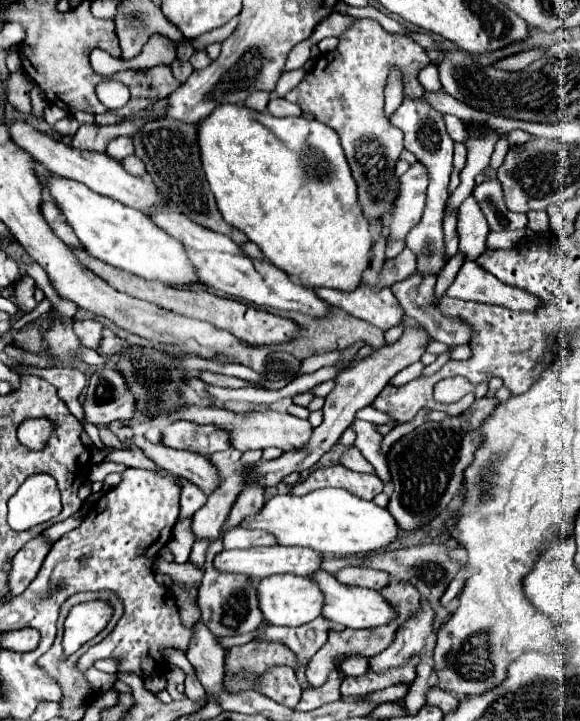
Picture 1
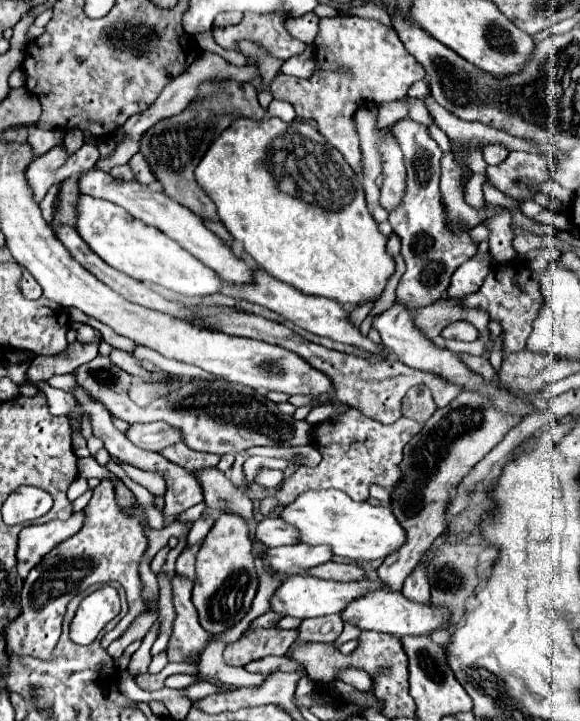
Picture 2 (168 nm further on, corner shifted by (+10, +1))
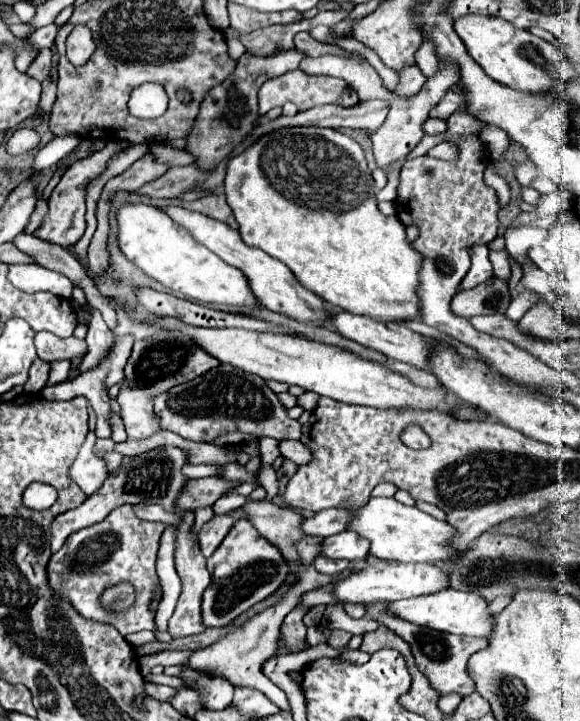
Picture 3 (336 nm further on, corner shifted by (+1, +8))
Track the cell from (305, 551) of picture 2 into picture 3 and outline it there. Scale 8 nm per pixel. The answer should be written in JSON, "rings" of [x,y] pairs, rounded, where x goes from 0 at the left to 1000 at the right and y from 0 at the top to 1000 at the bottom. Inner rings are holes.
{"rings":[[[584,738],[578,743],[557,746],[553,752],[553,768],[564,774],[595,774],[595,777],[616,777],[633,774],[636,752],[616,743],[612,738]]]}

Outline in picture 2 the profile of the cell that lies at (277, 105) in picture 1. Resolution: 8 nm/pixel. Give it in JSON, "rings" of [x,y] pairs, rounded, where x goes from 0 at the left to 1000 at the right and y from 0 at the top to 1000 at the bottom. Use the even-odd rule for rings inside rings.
{"rings":[[[469,140],[462,148],[462,160],[500,171],[500,168],[507,168],[507,148],[500,148],[500,143],[493,143],[493,140]]]}

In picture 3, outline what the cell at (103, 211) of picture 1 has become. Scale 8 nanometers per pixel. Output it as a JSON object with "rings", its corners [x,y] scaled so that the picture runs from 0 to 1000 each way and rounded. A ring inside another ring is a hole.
{"rings":[[[212,283],[202,297],[202,336],[209,350],[253,383],[281,397],[319,408],[336,419],[395,422],[395,424],[440,424],[443,413],[426,397],[416,374],[388,366],[378,355],[336,336],[329,325],[302,311],[284,294],[253,283]]]}

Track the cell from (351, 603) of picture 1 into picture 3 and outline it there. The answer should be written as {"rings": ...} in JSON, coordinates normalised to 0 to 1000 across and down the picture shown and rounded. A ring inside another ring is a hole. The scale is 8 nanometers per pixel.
{"rings":[[[764,818],[764,821],[747,821],[740,827],[716,827],[702,832],[681,832],[667,838],[667,849],[678,854],[688,854],[709,865],[774,877],[774,879],[791,879],[791,882],[843,882],[847,868],[850,868],[850,854],[840,852],[840,835],[812,821],[795,821],[795,818]]]}

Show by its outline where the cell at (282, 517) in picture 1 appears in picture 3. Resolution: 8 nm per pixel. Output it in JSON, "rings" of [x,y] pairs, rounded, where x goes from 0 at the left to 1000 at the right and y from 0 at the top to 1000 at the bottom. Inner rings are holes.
{"rings":[[[636,691],[619,705],[602,705],[598,710],[605,713],[598,735],[616,738],[629,749],[636,749],[636,771],[688,782],[750,781],[771,796],[781,792],[788,771],[778,760],[771,760],[771,752],[784,741],[784,735],[771,724],[726,710],[719,702],[698,702],[681,691]],[[764,777],[781,779],[767,785]]]}

